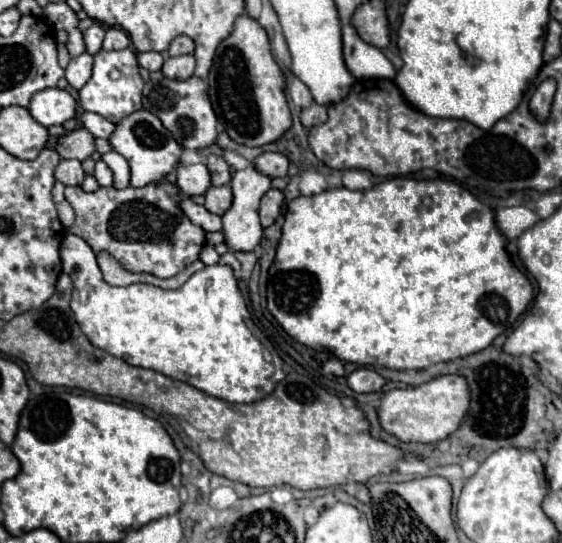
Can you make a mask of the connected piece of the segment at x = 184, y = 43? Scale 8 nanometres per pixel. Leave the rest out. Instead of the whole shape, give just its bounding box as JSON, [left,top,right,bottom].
[167,36,195,56]

